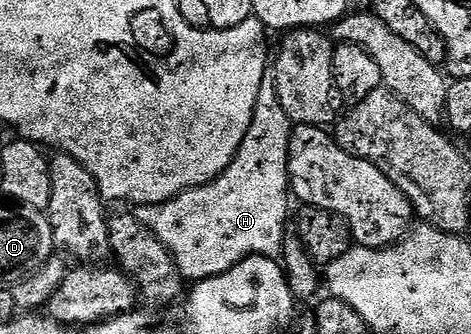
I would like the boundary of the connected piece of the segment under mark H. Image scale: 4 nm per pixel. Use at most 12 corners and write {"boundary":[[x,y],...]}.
{"boundary":[[275,76],[207,184],[136,211],[182,279],[277,258],[291,203]]}

